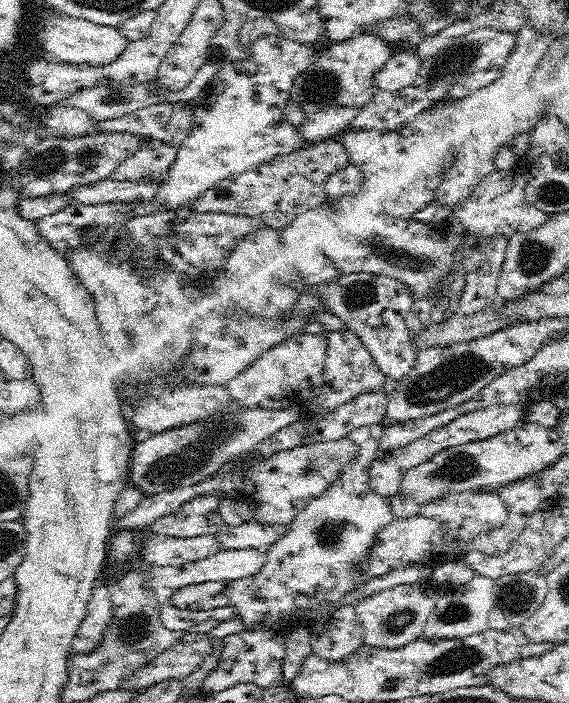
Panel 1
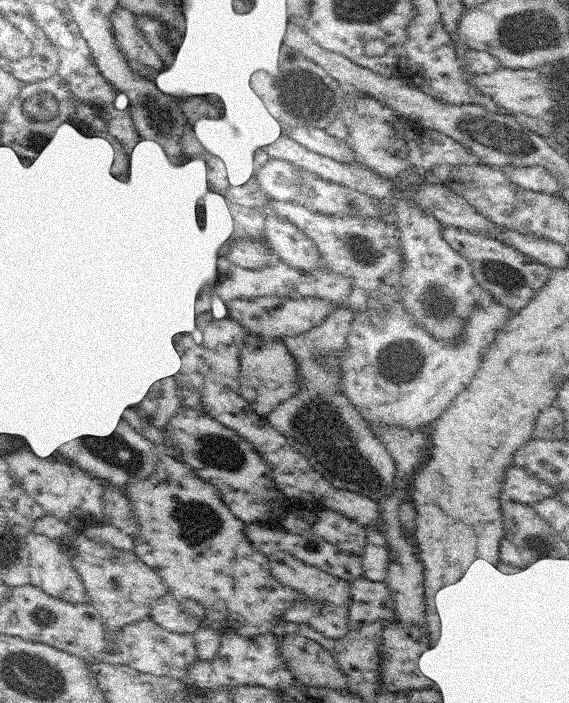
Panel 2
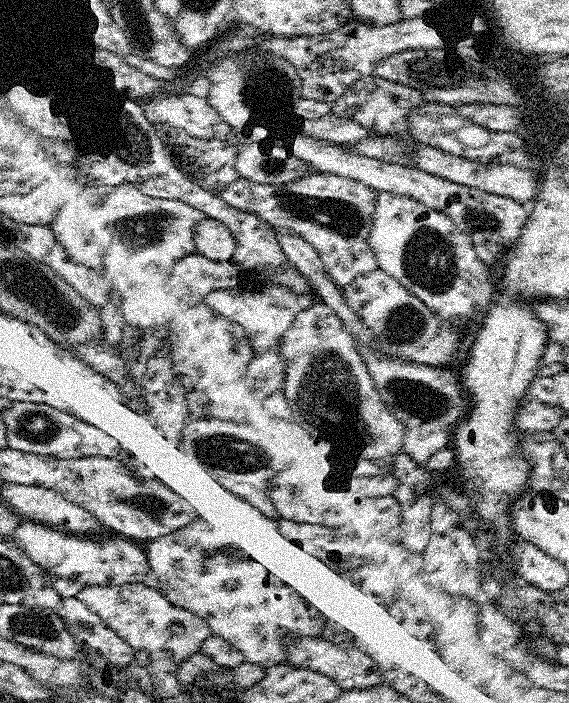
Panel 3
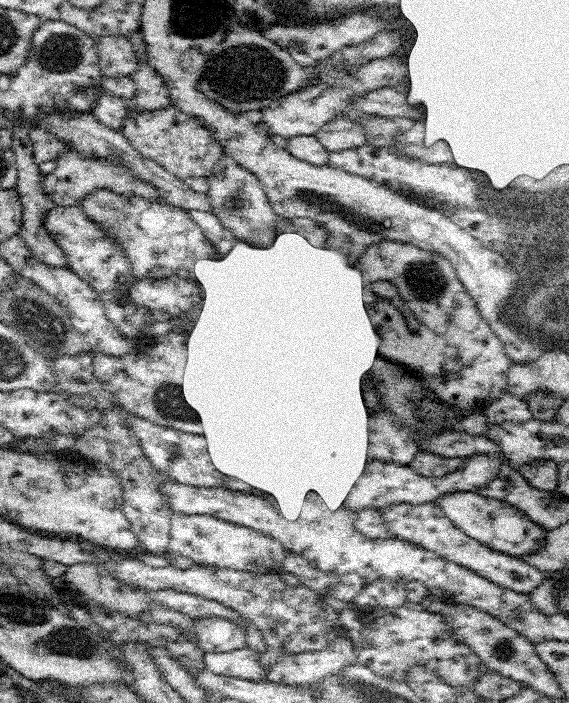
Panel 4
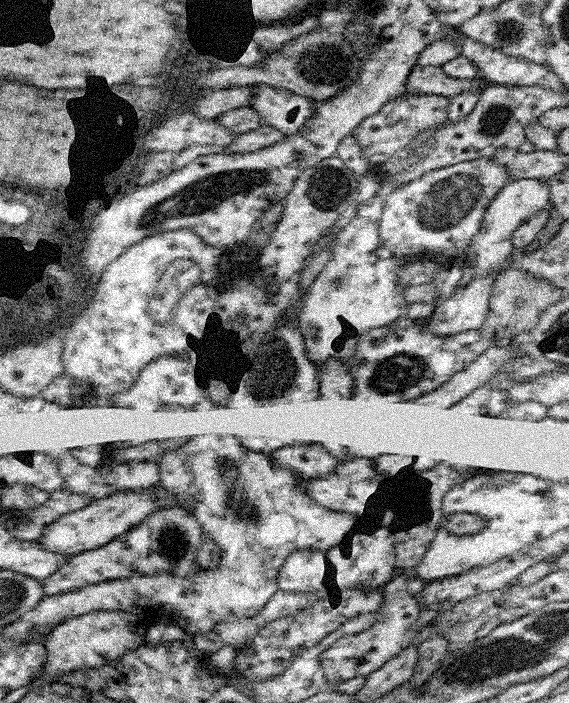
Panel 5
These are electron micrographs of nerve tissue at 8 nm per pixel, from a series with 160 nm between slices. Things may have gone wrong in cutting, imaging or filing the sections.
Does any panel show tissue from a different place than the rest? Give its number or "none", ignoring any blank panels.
none

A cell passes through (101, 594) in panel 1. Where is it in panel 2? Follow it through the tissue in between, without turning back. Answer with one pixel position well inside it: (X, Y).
(407, 663)

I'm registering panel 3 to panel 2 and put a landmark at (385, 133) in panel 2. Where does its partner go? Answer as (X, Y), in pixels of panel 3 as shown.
(351, 93)

